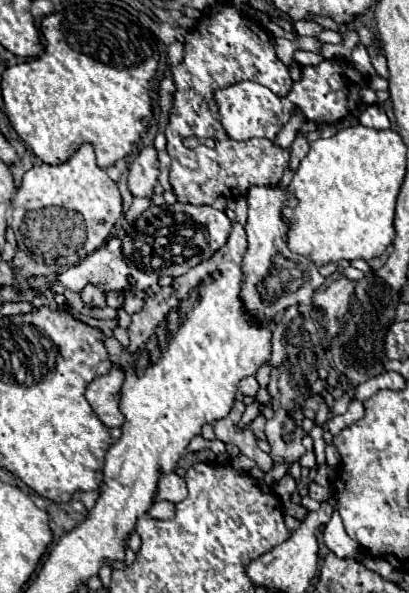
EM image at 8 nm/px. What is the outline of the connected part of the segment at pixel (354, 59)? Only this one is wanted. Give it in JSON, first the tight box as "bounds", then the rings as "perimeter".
{"bounds":[350,43,376,75],"perimeter":[[[358,43],[354,49],[352,49],[352,55],[350,55],[350,63],[360,71],[360,73],[366,73],[366,75],[376,75],[372,63],[370,63],[370,55],[366,51],[366,47],[362,43]]]}

